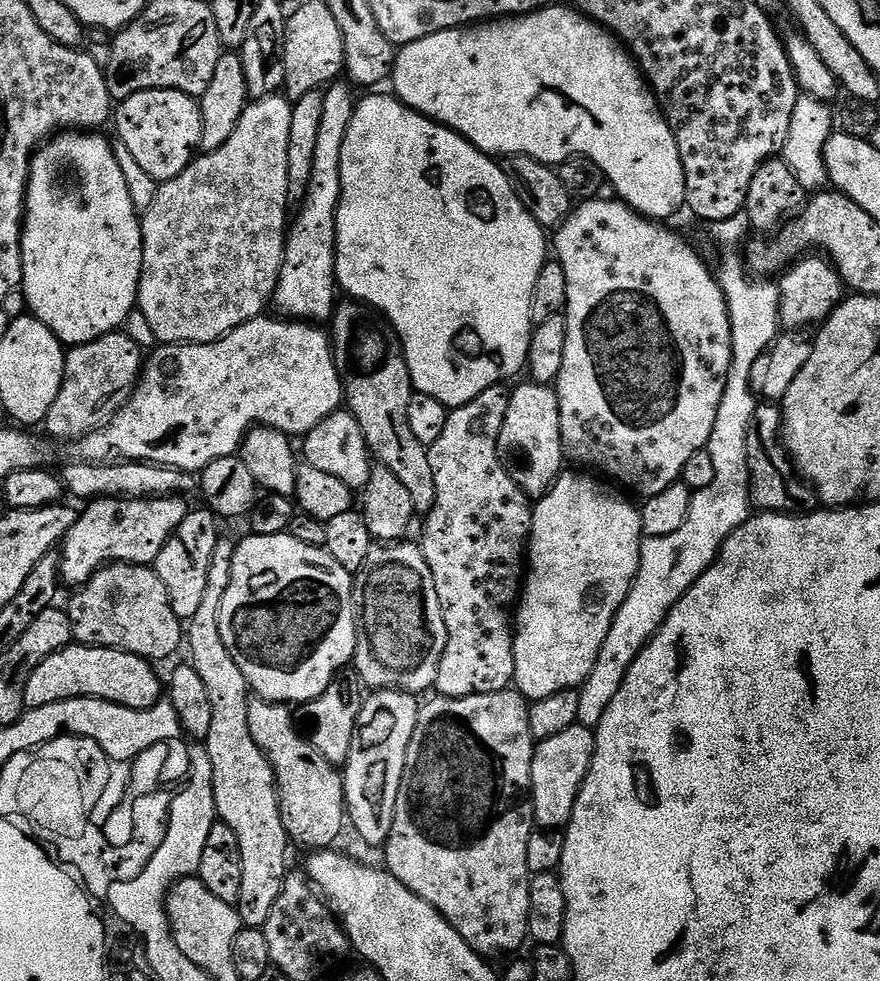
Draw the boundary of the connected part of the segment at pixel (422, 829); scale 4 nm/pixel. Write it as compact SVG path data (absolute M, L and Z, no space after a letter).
M515 690L495 692L489 696L471 696L470 698L446 698L440 696L421 707L418 714L418 726L414 730L414 738L410 738L410 746L406 750L406 766L402 774L402 786L398 790L398 802L394 810L394 826L388 835L387 844L383 845L383 863L387 871L392 873L406 890L410 890L418 898L430 902L434 910L438 910L466 938L466 942L485 958L504 956L507 952L516 952L529 939L528 915L530 914L530 890L528 882L530 873L526 866L526 842L530 842L530 834L534 830L532 819L532 755L536 753L536 744L530 734L528 721L528 704L523 696Z

